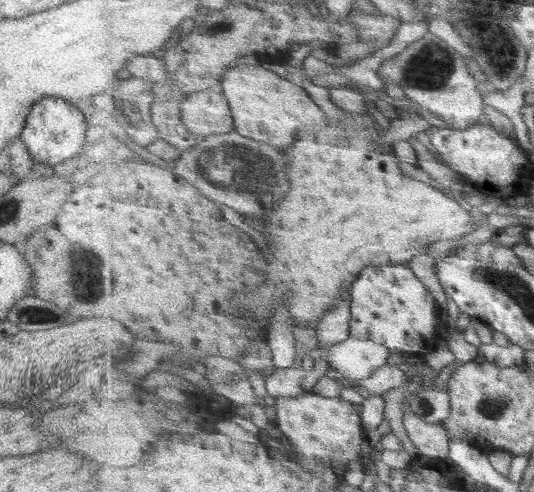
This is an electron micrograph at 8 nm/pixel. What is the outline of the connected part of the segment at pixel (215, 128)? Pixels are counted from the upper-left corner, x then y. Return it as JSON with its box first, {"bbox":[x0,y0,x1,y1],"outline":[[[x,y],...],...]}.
{"bbox":[182,87,236,138],"outline":[[[220,87],[191,94],[182,106],[187,127],[198,135],[208,138],[236,130],[229,97]]]}

